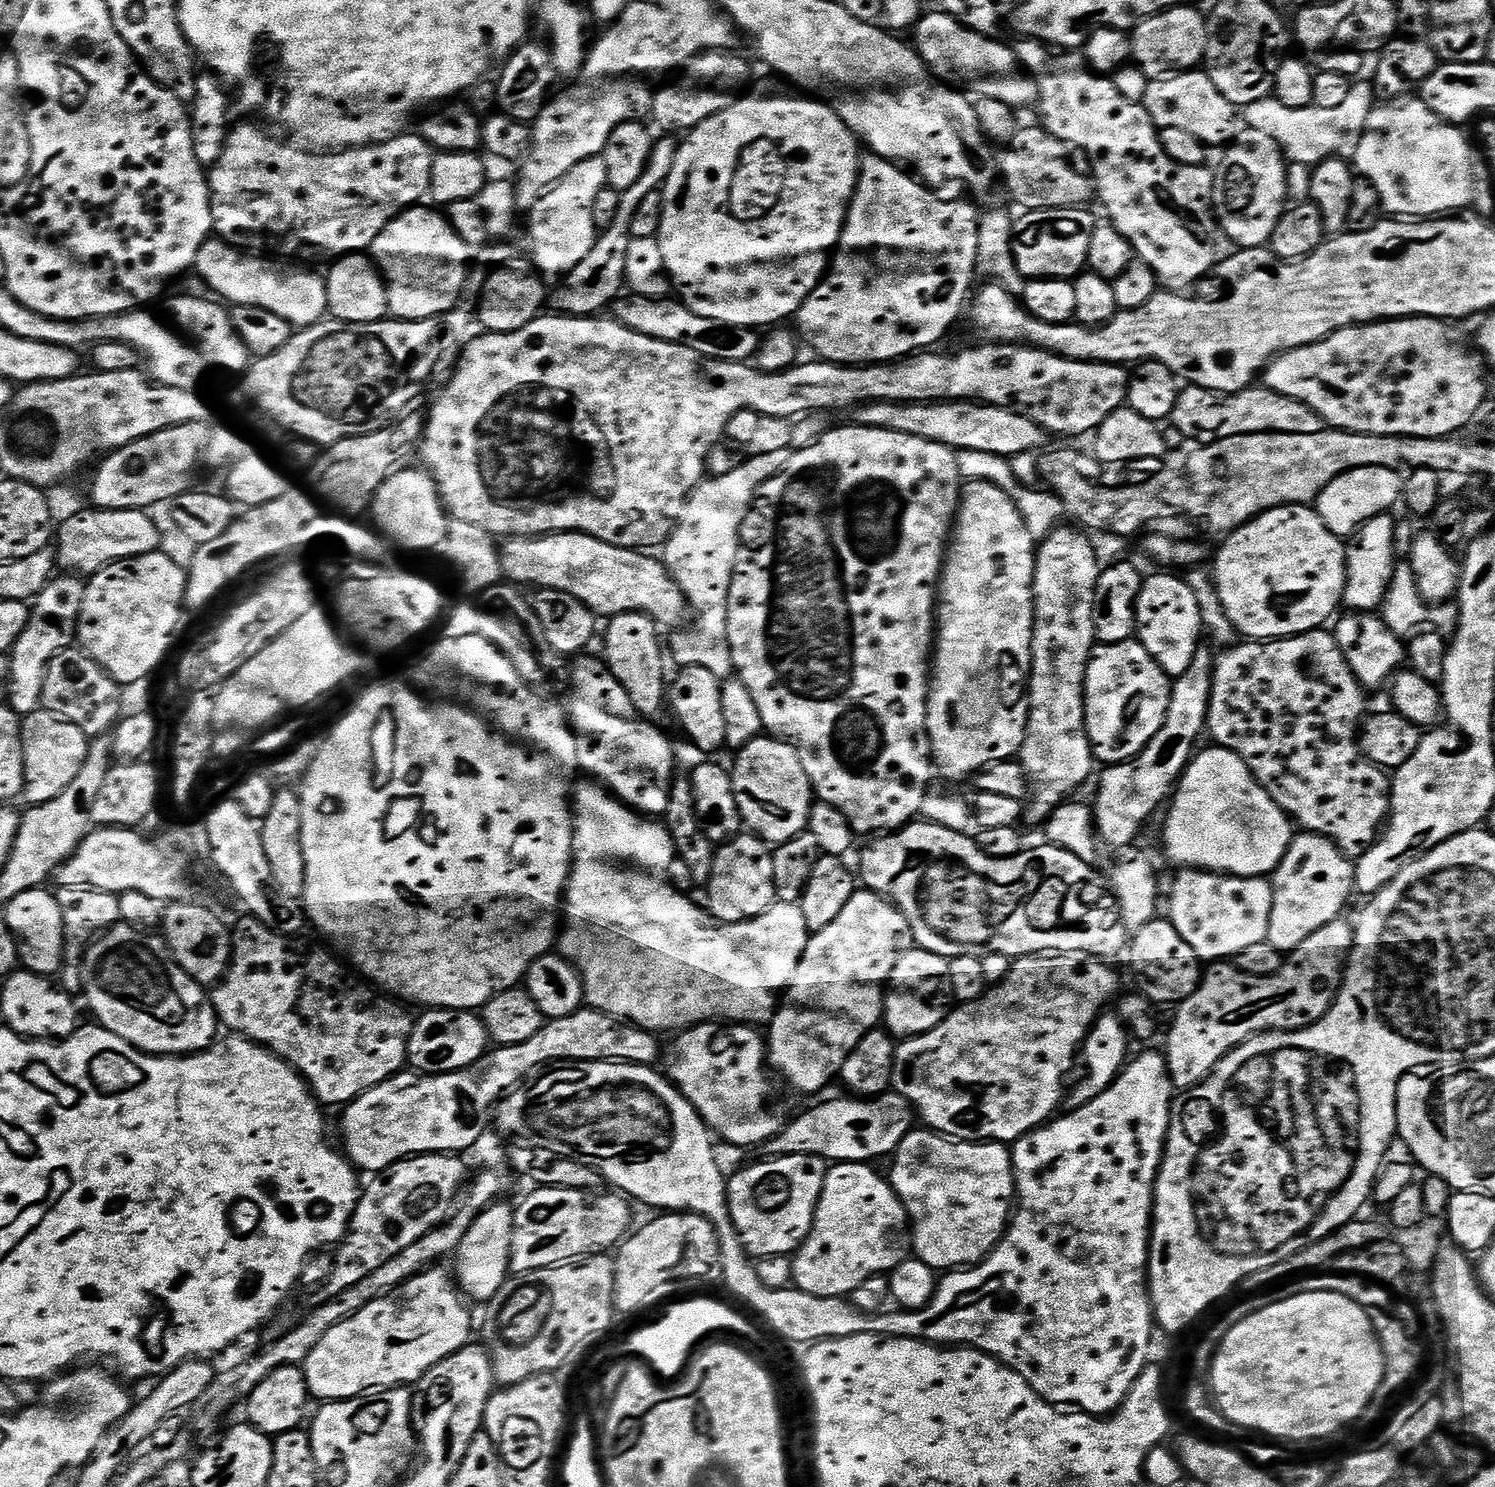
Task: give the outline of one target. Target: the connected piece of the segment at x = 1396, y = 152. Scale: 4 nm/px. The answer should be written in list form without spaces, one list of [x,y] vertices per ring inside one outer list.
[[[1404,98],[1399,102],[1380,102],[1370,110],[1370,118],[1366,118],[1366,130],[1362,134],[1362,142],[1358,142],[1358,150],[1354,157],[1354,168],[1363,179],[1369,180],[1378,190],[1381,209],[1392,218],[1440,218],[1445,214],[1456,214],[1464,207],[1467,209],[1472,203],[1472,185],[1474,183],[1474,167],[1472,168],[1472,148],[1466,137],[1460,133],[1461,129],[1455,124],[1448,123],[1434,110],[1430,110],[1420,98]]]

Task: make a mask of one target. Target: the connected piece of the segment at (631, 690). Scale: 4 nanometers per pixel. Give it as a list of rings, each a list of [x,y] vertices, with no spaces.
[[[623,612],[622,614],[618,614],[617,616],[611,617],[607,621],[608,629],[603,629],[602,632],[602,640],[604,636],[604,652],[602,651],[602,659],[605,664],[608,665],[608,669],[614,674],[614,678],[618,678],[618,682],[622,682],[622,690],[626,690],[626,694],[630,694],[630,702],[634,702],[634,710],[638,710],[638,714],[640,716],[646,716],[649,718],[656,718],[656,715],[659,714],[660,711],[665,711],[666,708],[666,680],[664,684],[664,652],[666,656],[666,648],[660,645],[660,632],[661,629],[658,627],[656,621],[652,620],[647,614],[644,612]]]

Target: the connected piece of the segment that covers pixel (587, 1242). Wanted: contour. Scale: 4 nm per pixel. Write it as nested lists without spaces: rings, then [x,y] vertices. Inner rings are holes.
[[[547,1186],[537,1189],[514,1208],[516,1217],[510,1242],[510,1268],[513,1273],[533,1272],[555,1264],[567,1264],[570,1260],[580,1260],[583,1256],[607,1253],[615,1249],[633,1227],[633,1205],[615,1190],[583,1192]]]

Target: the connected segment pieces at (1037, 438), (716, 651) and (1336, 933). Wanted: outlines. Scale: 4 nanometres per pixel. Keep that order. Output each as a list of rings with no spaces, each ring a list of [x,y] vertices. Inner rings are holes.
[[[942,400],[935,404],[873,402],[853,407],[850,414],[851,423],[861,428],[881,428],[887,432],[926,438],[956,452],[974,450],[1011,458],[1027,452],[1036,454],[1049,447],[1050,434],[1042,426],[1030,422],[1028,416],[1013,408],[999,408],[993,404],[967,400]]]
[[[772,448],[769,452],[749,455],[738,470],[730,474],[708,476],[689,496],[682,510],[672,537],[662,546],[662,563],[674,578],[674,582],[688,597],[688,607],[696,612],[692,628],[681,627],[672,636],[670,652],[676,656],[688,656],[687,666],[702,666],[721,682],[733,675],[730,638],[726,634],[726,614],[730,598],[730,582],[736,559],[740,556],[740,523],[752,508],[760,487],[774,478],[790,462],[792,452],[784,448]]]
[[[1341,918],[1322,926],[1322,930],[1314,930],[1314,934],[1310,934],[1310,938],[1302,942],[1302,946],[1287,953],[1279,970],[1269,976],[1246,974],[1232,962],[1209,963],[1203,969],[1198,990],[1194,990],[1194,994],[1190,994],[1190,998],[1186,998],[1175,1009],[1176,1017],[1168,1032],[1166,1059],[1173,1085],[1181,1090],[1197,1088],[1212,1075],[1212,1071],[1220,1065],[1222,1058],[1226,1058],[1226,1054],[1230,1054],[1230,1050],[1234,1050],[1251,1036],[1263,1032],[1296,1032],[1300,1028],[1317,1024],[1336,1001],[1336,993],[1340,990],[1340,981],[1348,963],[1348,954],[1352,951],[1354,928],[1346,920]]]

